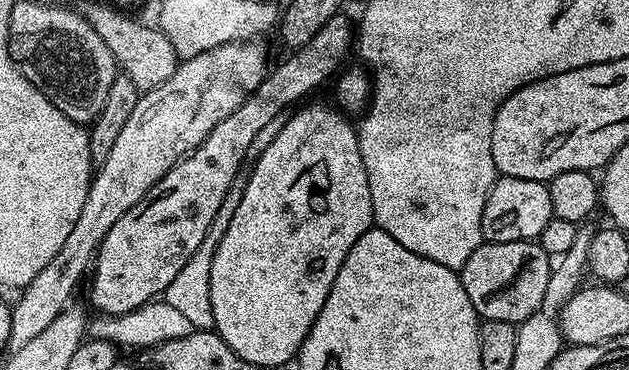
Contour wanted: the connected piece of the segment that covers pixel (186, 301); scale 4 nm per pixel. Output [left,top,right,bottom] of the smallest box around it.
[164,170,249,331]

